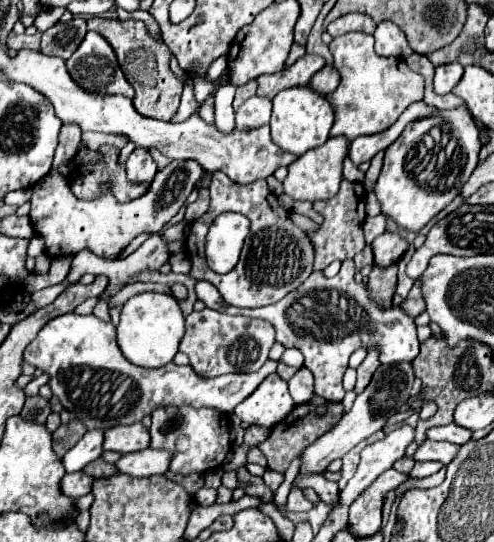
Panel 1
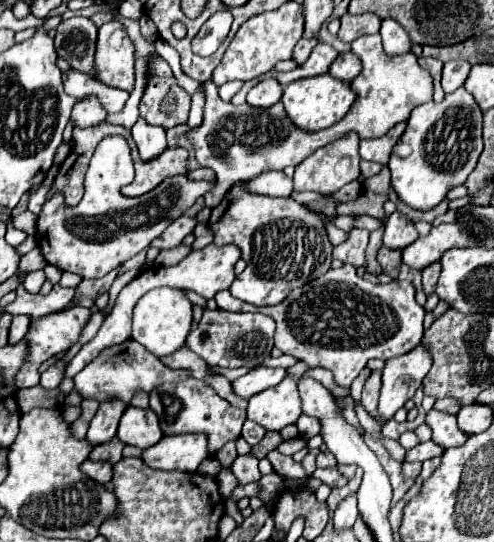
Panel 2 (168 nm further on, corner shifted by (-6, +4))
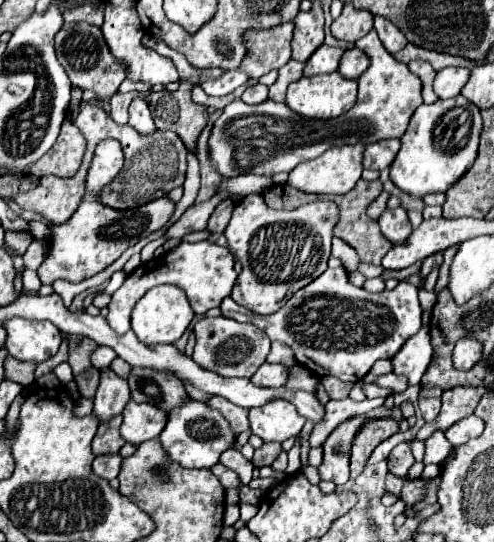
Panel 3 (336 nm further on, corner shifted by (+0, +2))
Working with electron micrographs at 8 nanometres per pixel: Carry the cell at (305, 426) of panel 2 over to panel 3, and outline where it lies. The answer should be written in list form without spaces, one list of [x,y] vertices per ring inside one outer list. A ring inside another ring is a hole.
[[[296,437],[296,445],[294,445],[294,449],[288,453],[288,467],[286,467],[286,475],[294,475],[296,471],[300,469],[300,441],[298,441],[298,437]]]

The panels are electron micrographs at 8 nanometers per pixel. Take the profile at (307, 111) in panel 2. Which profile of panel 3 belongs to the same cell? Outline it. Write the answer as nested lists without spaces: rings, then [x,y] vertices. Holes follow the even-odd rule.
[[[334,71],[330,75],[314,75],[314,77],[302,77],[300,81],[292,83],[288,87],[286,95],[286,105],[296,111],[302,117],[308,119],[332,119],[340,117],[342,113],[350,111],[356,103],[356,93],[358,93],[358,81],[348,79],[342,73]]]

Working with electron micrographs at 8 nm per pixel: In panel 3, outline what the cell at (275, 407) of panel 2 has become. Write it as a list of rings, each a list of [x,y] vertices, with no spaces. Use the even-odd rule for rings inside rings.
[[[282,399],[250,409],[250,427],[264,443],[282,443],[290,437],[296,437],[304,423],[306,419],[298,415],[294,405]]]

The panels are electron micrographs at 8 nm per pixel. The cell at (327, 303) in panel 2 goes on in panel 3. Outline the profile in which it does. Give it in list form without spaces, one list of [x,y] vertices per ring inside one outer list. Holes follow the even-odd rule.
[[[344,267],[326,269],[318,279],[294,293],[278,313],[268,317],[246,311],[232,297],[226,297],[220,309],[228,319],[254,323],[268,333],[270,341],[286,343],[294,351],[296,361],[316,377],[334,375],[348,383],[358,383],[378,359],[392,359],[406,339],[422,327],[416,285],[402,281],[394,291],[368,293],[364,287],[350,283]]]

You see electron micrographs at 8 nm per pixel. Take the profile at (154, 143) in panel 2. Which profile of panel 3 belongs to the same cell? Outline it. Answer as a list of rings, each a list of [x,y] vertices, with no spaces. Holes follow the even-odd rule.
[[[136,97],[130,103],[130,121],[128,121],[134,129],[138,129],[142,135],[150,135],[154,133],[156,125],[152,119],[152,113],[148,109],[148,103],[144,97]]]

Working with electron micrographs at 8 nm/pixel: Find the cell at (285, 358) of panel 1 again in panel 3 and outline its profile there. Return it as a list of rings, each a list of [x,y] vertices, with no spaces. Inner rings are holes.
[[[158,285],[158,287],[150,289],[136,303],[136,307],[132,311],[132,331],[146,345],[174,343],[182,337],[182,333],[188,329],[192,319],[194,319],[194,311],[188,303],[186,293],[182,293],[182,289],[178,289],[176,285]]]

